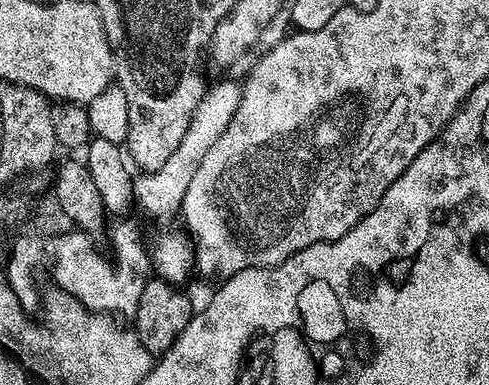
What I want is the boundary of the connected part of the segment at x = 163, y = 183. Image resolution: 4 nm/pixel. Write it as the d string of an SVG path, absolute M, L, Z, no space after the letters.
M224 79L207 88L204 99L196 107L194 117L186 129L186 137L182 137L178 149L170 155L162 169L145 171L135 176L132 185L135 206L141 207L148 215L156 219L168 219L172 214L179 212L184 205L186 189L190 189L190 181L194 181L194 173L198 173L198 165L206 158L206 153L226 133L230 121L234 121L234 113L238 113L238 105L242 101L243 86L232 79Z

